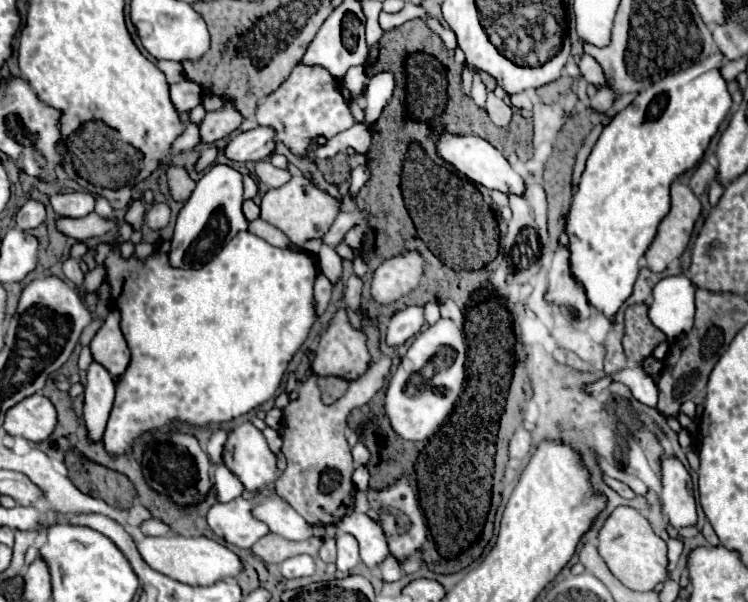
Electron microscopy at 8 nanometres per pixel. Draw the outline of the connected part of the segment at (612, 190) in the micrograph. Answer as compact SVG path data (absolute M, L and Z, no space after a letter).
M714 52L704 62L692 64L690 68L676 74L668 74L650 88L642 90L630 106L626 106L610 120L588 156L586 170L566 218L566 232L570 236L572 254L570 270L574 278L582 282L588 302L600 308L608 318L614 318L618 308L632 294L640 270L638 260L652 244L660 220L670 210L670 184L674 178L698 164L710 144L710 138L718 132L720 122L726 118L732 106L728 84L720 74L722 60L724 54Z

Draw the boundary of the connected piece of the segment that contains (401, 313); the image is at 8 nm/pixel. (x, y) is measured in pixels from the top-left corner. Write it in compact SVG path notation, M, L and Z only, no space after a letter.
M408 306L404 310L398 310L390 318L388 332L386 332L386 342L390 346L400 346L408 338L418 334L422 324L424 324L424 308L420 308L420 306Z

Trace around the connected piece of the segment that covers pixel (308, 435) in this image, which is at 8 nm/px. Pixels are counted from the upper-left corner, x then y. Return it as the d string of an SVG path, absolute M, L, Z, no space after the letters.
M382 356L378 362L370 364L364 376L352 380L348 392L332 406L322 404L316 374L312 374L302 382L298 398L282 410L284 426L280 434L284 440L282 454L286 456L286 470L278 478L278 496L284 498L298 514L302 514L308 524L336 524L342 516L352 510L354 460L344 436L346 420L354 406L364 406L372 400L372 396L384 386L384 378L388 376L388 372L390 358Z

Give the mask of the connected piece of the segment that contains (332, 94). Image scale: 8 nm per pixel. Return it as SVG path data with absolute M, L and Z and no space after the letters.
M298 64L288 76L288 80L284 80L278 90L268 94L266 100L258 104L256 122L260 126L274 128L282 144L286 144L294 154L304 156L308 144L312 144L316 136L332 138L338 132L348 130L356 122L340 90L336 88L338 88L336 78L332 78L324 68Z

